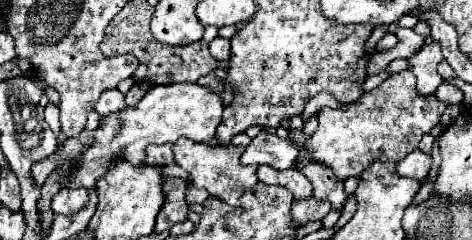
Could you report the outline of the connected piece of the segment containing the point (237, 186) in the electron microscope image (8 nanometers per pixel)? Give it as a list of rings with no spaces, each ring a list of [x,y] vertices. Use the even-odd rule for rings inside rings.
[[[180,139],[174,143],[174,157],[176,163],[188,171],[190,183],[196,187],[206,189],[210,195],[222,199],[228,205],[240,205],[240,197],[244,191],[252,189],[258,183],[256,165],[242,165],[240,155],[244,147],[236,145],[210,145],[210,143],[194,143],[188,139]]]

